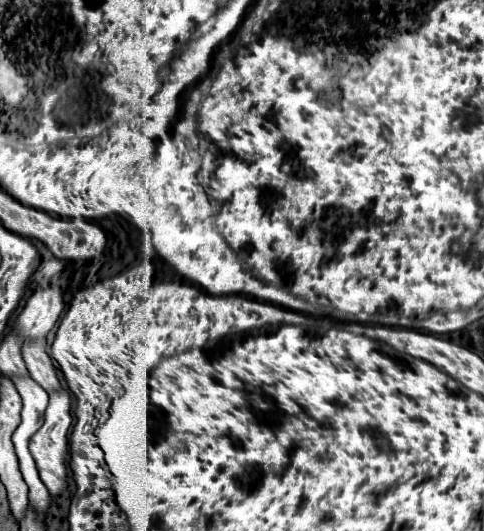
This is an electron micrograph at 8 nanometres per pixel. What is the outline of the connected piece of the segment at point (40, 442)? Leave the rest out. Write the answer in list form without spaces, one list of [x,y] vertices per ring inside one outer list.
[[[65,389],[49,391],[49,405],[45,409],[43,425],[29,439],[29,453],[37,465],[41,481],[47,485],[51,495],[59,495],[65,489],[67,477],[67,431],[71,427],[71,399]]]

